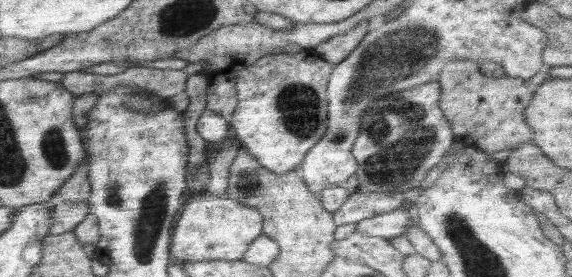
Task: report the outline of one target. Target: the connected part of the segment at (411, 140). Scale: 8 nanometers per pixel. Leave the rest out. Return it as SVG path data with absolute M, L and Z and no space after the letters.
M440 81L428 82L384 96L362 116L360 133L352 144L360 190L372 193L407 195L418 187L426 173L442 160L455 135L439 106Z

